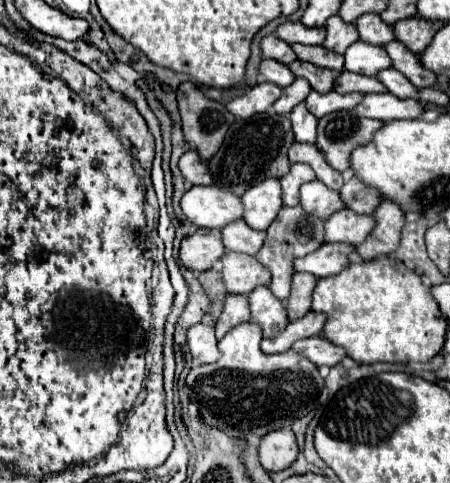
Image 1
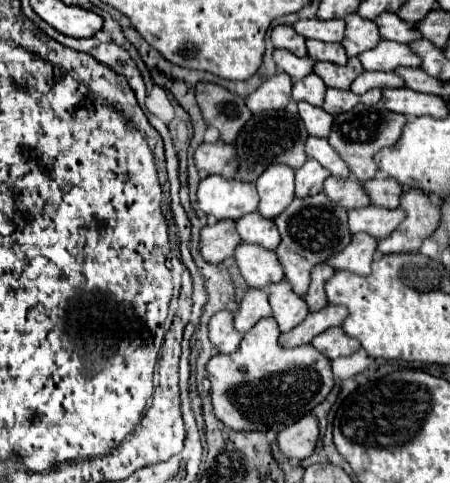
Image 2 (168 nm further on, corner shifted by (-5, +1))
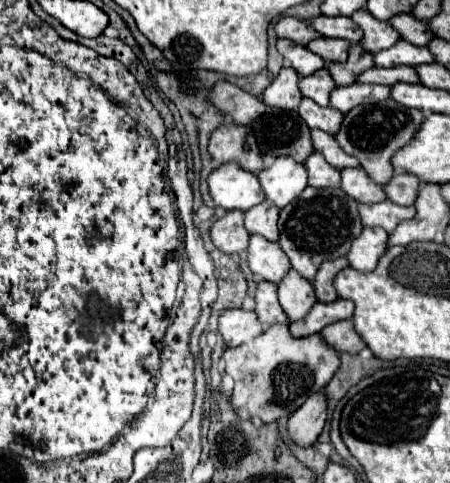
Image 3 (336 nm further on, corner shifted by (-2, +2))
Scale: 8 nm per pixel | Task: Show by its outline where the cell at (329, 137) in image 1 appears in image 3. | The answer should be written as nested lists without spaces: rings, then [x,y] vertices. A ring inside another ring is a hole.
[[[392,98],[372,104],[372,106],[356,106],[344,116],[344,122],[336,134],[336,140],[344,148],[346,154],[356,156],[360,160],[360,166],[370,172],[370,178],[378,184],[390,182],[394,168],[392,168],[392,156],[402,146],[406,146],[414,134],[418,132],[420,124],[424,122],[424,112],[416,108],[408,108]]]

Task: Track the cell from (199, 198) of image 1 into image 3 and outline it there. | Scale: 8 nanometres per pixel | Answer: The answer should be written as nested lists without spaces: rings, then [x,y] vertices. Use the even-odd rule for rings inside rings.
[[[238,162],[218,166],[208,176],[208,186],[214,204],[224,210],[248,210],[266,198],[258,176],[244,170]]]

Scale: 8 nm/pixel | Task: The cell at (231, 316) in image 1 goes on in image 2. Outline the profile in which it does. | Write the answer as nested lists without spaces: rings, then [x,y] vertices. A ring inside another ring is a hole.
[[[249,289],[239,303],[239,309],[235,311],[235,319],[233,319],[235,329],[247,333],[263,317],[271,317],[267,295],[263,289]]]

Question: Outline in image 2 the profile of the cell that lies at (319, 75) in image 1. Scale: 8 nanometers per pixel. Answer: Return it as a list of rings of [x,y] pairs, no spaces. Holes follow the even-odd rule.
[[[351,57],[347,61],[347,65],[343,65],[343,67],[339,67],[335,63],[321,63],[319,61],[313,65],[313,73],[319,75],[327,87],[349,89],[349,85],[357,77],[357,65],[359,65],[359,73],[361,73],[363,67],[361,67],[361,63],[357,63],[357,57]]]

